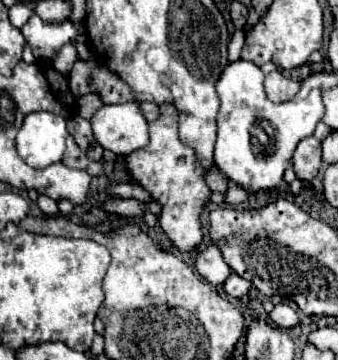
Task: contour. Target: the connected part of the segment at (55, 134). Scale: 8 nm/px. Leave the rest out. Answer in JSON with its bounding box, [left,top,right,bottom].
[16,112,66,168]

